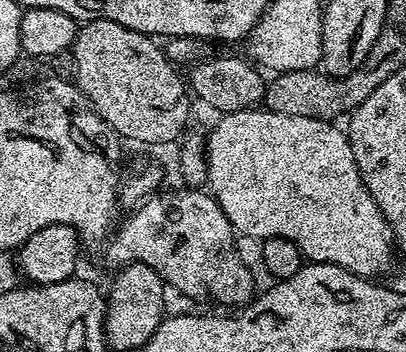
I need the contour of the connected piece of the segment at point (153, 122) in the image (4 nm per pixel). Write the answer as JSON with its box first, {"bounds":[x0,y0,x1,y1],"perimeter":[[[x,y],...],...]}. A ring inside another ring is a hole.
{"bounds":[72,21,191,147],"perimeter":[[[86,21],[78,28],[72,50],[75,67],[80,69],[81,84],[96,101],[102,119],[119,136],[144,138],[152,147],[159,147],[175,140],[184,131],[185,124],[189,121],[189,99],[191,100],[186,82],[182,75],[180,77],[177,74],[180,73],[178,66],[165,56],[164,48],[148,33],[131,31],[131,27],[123,27],[114,21]]]}

